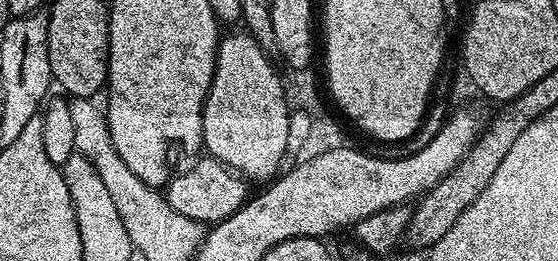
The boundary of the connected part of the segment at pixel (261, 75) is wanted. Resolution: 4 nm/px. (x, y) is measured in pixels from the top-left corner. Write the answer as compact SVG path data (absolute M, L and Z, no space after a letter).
M248 32L222 36L217 46L217 66L205 105L201 108L203 119L203 149L208 156L221 161L246 182L268 183L278 176L284 147L287 144L288 125L291 114L282 105L282 92L286 86L281 82L277 69L272 65L270 54L264 53L259 43Z

